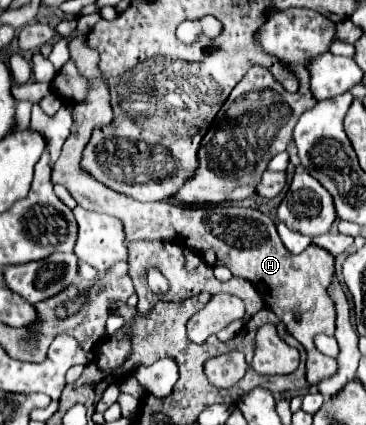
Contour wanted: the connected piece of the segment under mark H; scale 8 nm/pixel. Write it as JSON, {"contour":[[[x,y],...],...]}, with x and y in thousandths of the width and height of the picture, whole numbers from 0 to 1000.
{"contour":[[[213,80],[191,94],[191,141],[208,151],[213,169],[240,193],[240,221],[230,240],[202,245],[202,292],[197,311],[175,334],[169,362],[142,391],[142,433],[175,438],[191,461],[213,475],[213,485],[246,499],[279,499],[311,508],[333,522],[344,560],[361,565],[459,565],[503,584],[525,584],[563,602],[563,588],[585,593],[585,626],[623,626],[634,645],[650,654],[683,659],[705,682],[730,725],[738,725],[765,753],[781,762],[792,786],[836,819],[842,861],[836,894],[863,908],[874,894],[891,894],[923,875],[923,852],[913,842],[885,838],[858,814],[863,786],[907,791],[918,776],[918,720],[896,692],[896,673],[913,659],[913,602],[852,574],[820,602],[803,602],[770,574],[749,522],[689,489],[623,489],[623,485],[475,485],[464,475],[415,475],[388,480],[366,466],[311,452],[279,428],[268,428],[251,409],[224,395],[224,358],[251,320],[262,296],[290,296],[306,287],[311,264],[301,249],[301,212],[284,193],[284,179],[268,160],[268,118],[246,113],[235,99],[235,80]]]}

